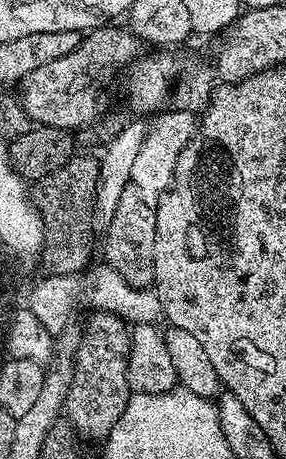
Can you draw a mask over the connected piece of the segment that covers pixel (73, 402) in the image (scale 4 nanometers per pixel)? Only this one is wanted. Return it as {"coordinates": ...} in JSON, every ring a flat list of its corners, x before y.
{"coordinates":[[100,309,88,324,83,324,80,344,73,359,74,381,64,403,67,422,72,424,81,440,108,438,110,429,118,425,122,409,126,409,128,390,128,354,132,348,130,327,121,316]]}

